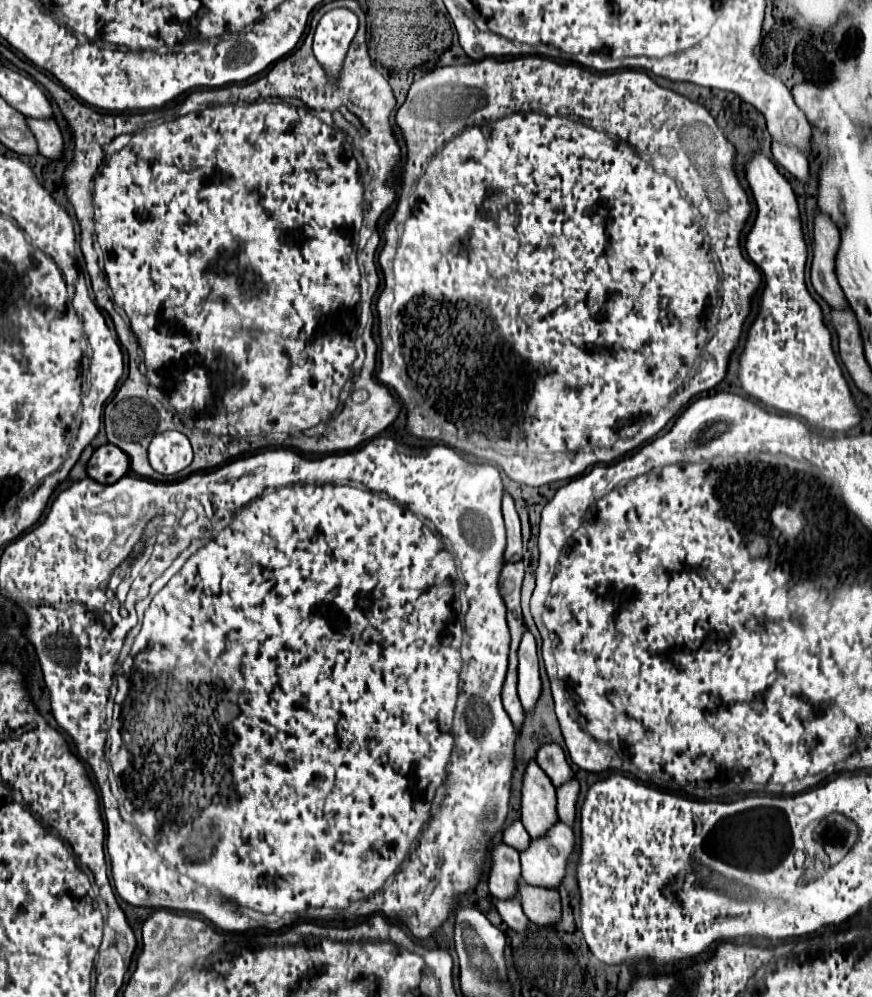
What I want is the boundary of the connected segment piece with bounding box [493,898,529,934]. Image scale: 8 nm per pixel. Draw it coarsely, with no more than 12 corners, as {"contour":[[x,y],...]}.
{"contour":[[495,902],[501,918],[511,930],[527,932],[529,918],[521,902]]}

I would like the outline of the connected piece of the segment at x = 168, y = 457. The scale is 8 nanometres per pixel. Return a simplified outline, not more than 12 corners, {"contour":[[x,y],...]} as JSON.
{"contour":[[171,430],[149,444],[149,462],[161,474],[189,466],[185,434]]}

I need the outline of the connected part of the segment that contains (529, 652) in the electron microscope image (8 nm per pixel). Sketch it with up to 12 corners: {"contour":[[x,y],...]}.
{"contour":[[529,630],[519,646],[519,698],[531,712],[541,696],[537,646]]}

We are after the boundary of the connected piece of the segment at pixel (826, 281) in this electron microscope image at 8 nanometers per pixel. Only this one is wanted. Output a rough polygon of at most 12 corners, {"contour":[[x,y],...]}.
{"contour":[[817,212],[813,226],[811,282],[835,310],[847,298],[835,274],[841,236]]}

